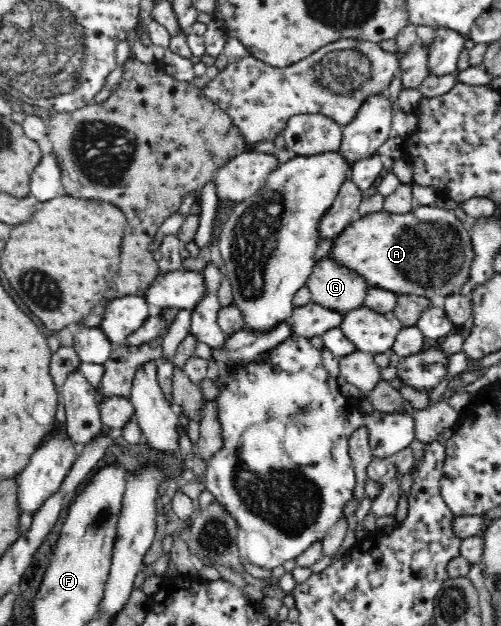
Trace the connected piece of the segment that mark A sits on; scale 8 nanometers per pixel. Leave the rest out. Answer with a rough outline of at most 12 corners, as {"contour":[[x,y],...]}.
{"contour":[[438,205],[361,216],[329,254],[369,288],[459,293],[468,222]]}

